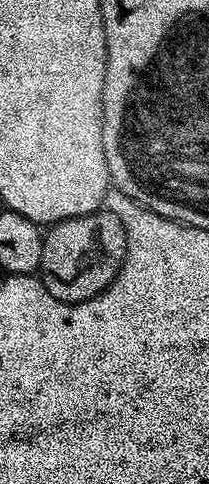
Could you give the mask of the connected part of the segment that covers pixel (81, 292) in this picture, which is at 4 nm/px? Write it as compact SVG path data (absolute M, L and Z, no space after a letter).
M103 210L69 218L46 229L39 268L43 284L53 298L66 304L80 304L103 293L100 288L95 288L95 272L103 276L106 288L119 276L123 256L111 256L111 260L107 260L107 252L95 244L95 236L99 236L99 220L103 220Z

